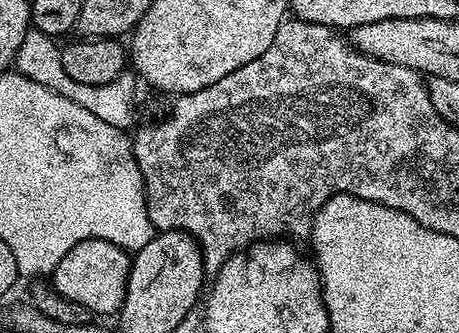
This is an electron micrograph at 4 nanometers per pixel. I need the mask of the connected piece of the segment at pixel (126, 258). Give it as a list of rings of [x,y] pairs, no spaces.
[[[86,239],[75,243],[73,249],[61,257],[49,276],[49,283],[58,295],[89,309],[92,316],[114,316],[123,304],[131,261],[132,256],[117,243],[104,239]]]

